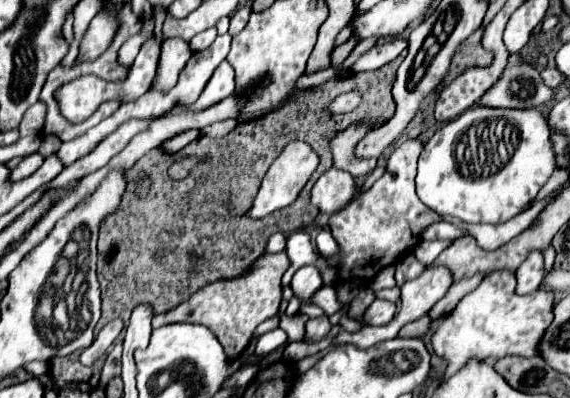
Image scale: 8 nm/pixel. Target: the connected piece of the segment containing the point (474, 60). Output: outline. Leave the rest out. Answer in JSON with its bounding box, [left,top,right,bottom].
[443,27,491,85]

